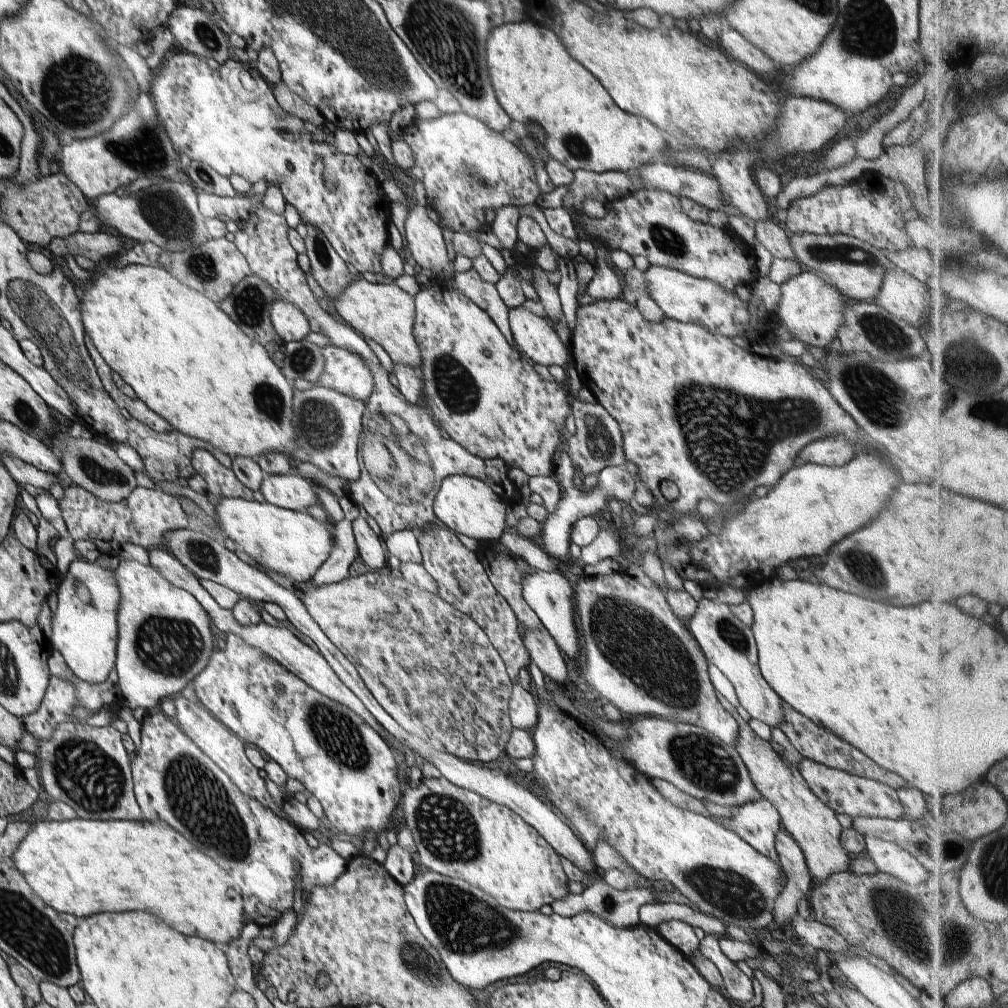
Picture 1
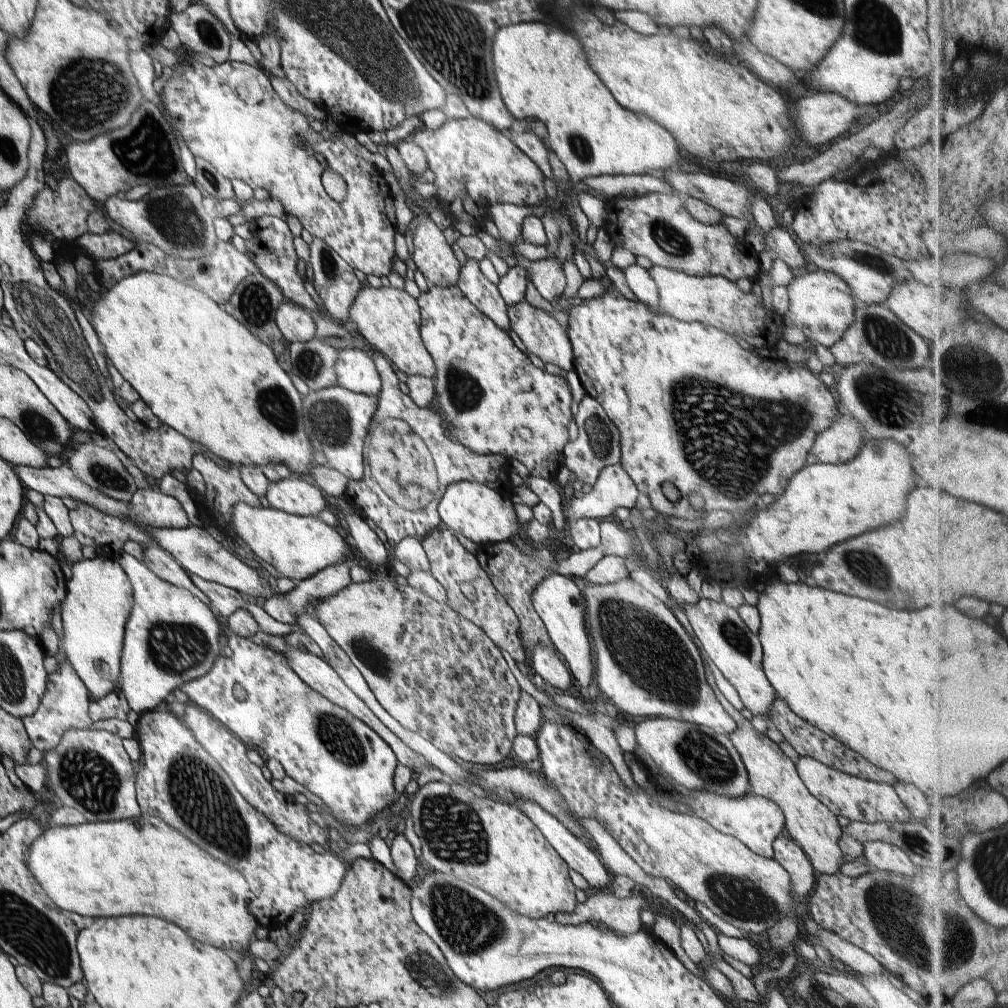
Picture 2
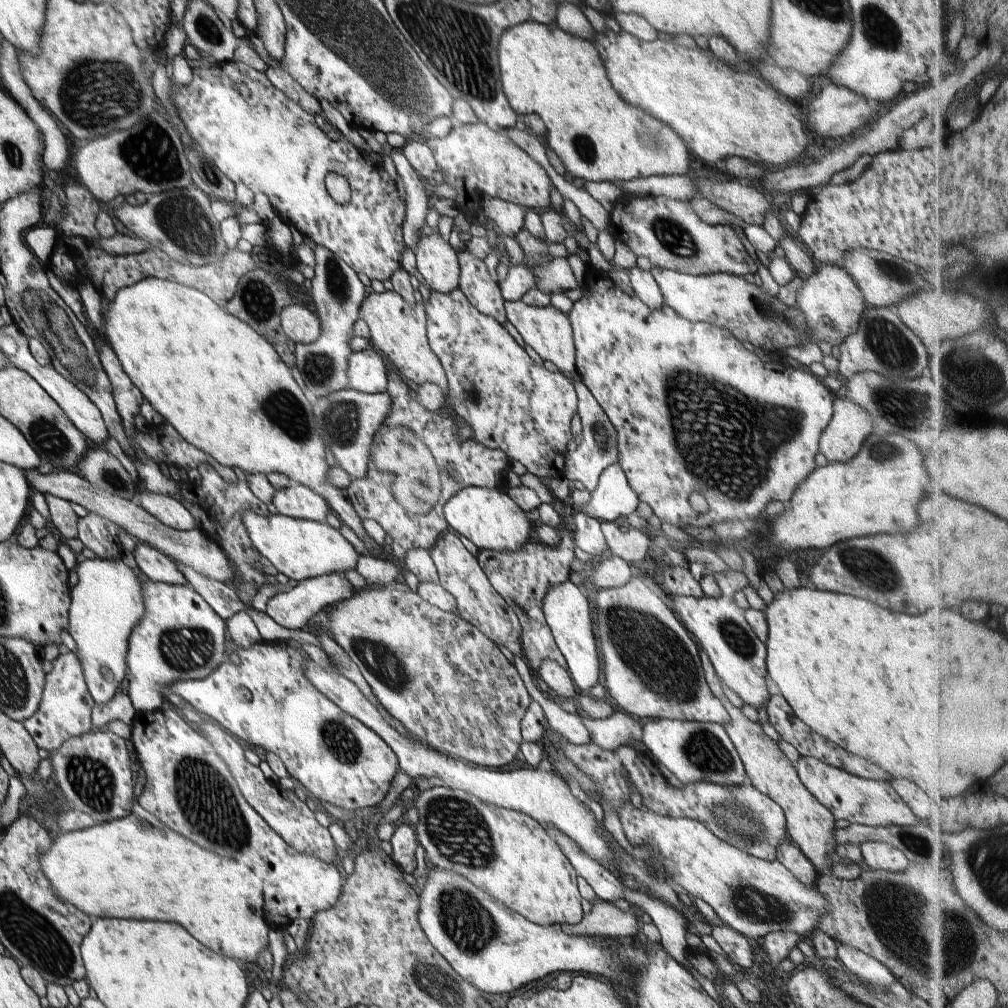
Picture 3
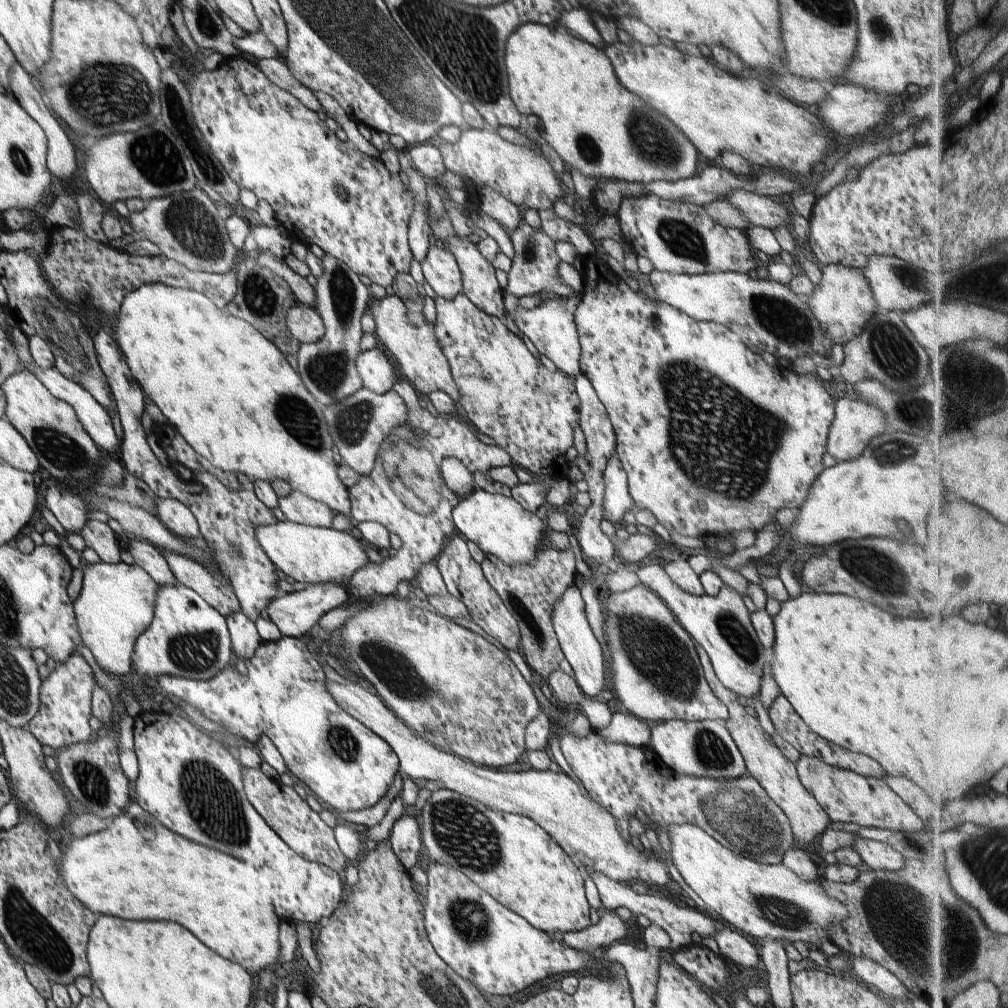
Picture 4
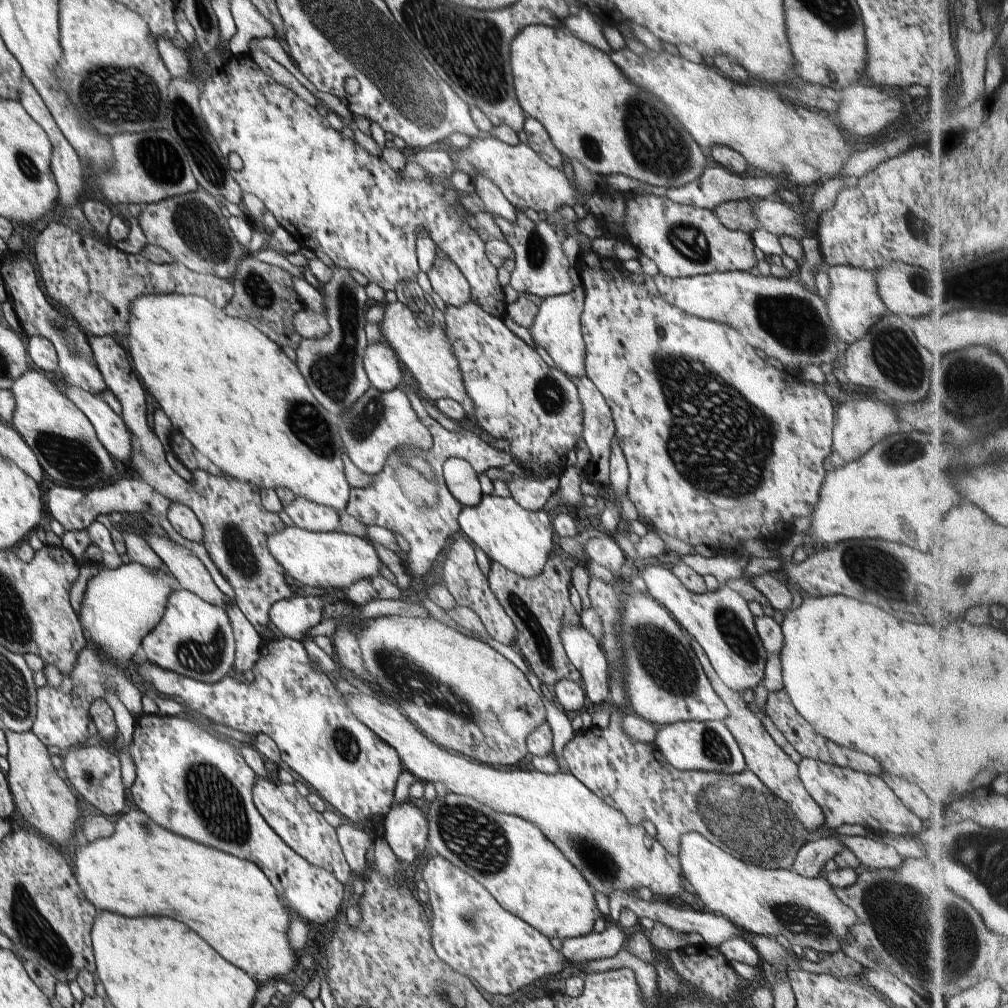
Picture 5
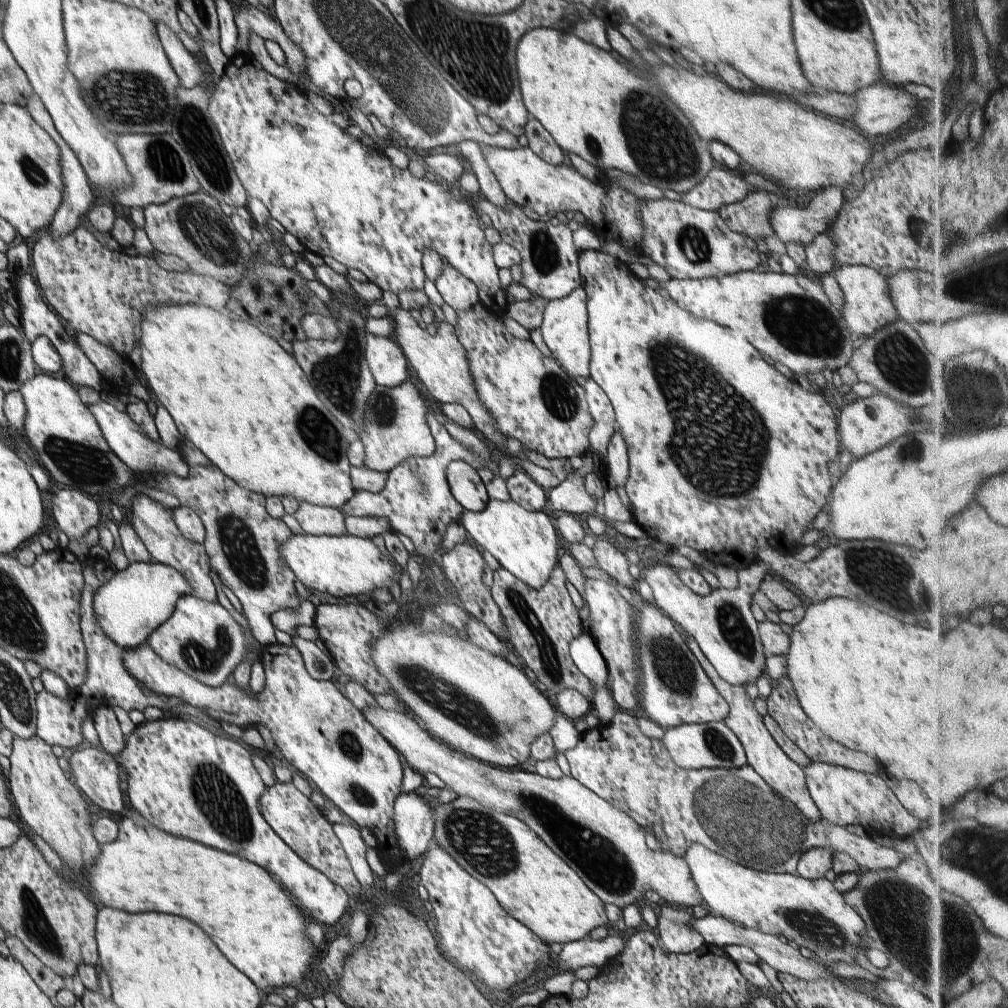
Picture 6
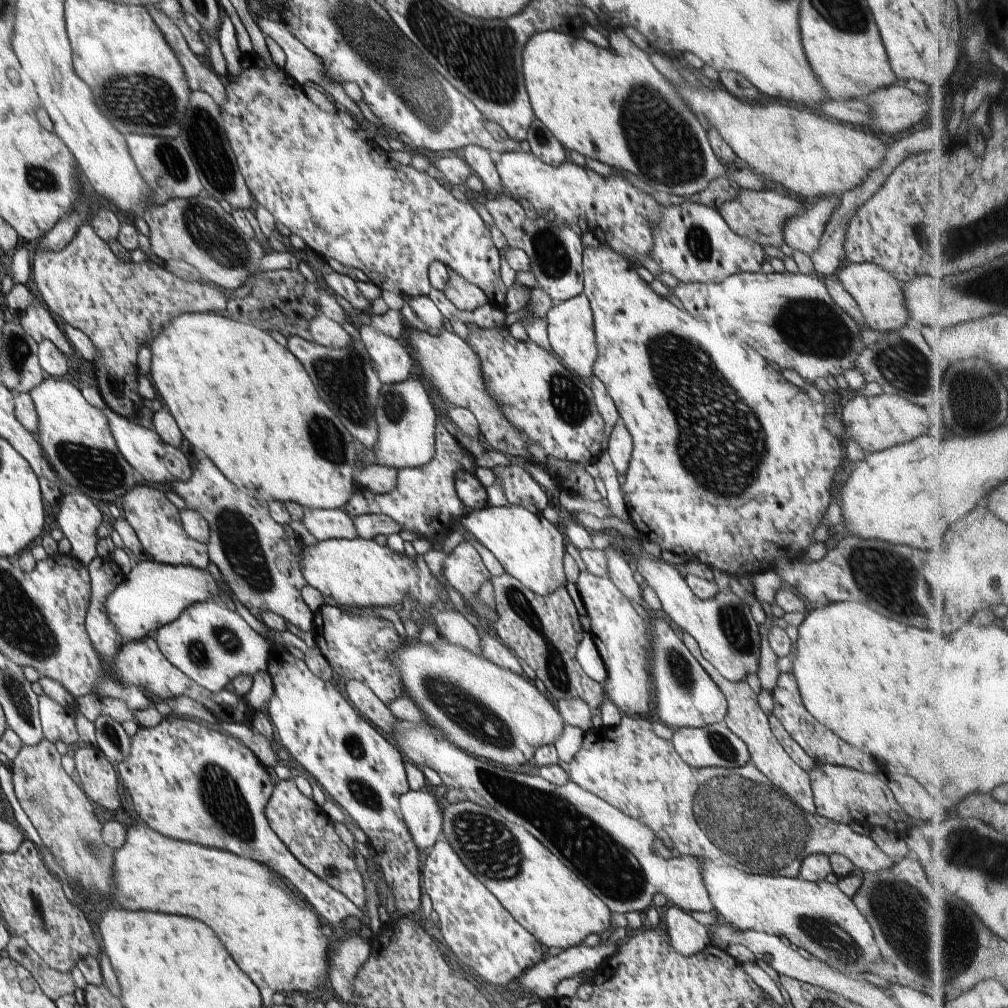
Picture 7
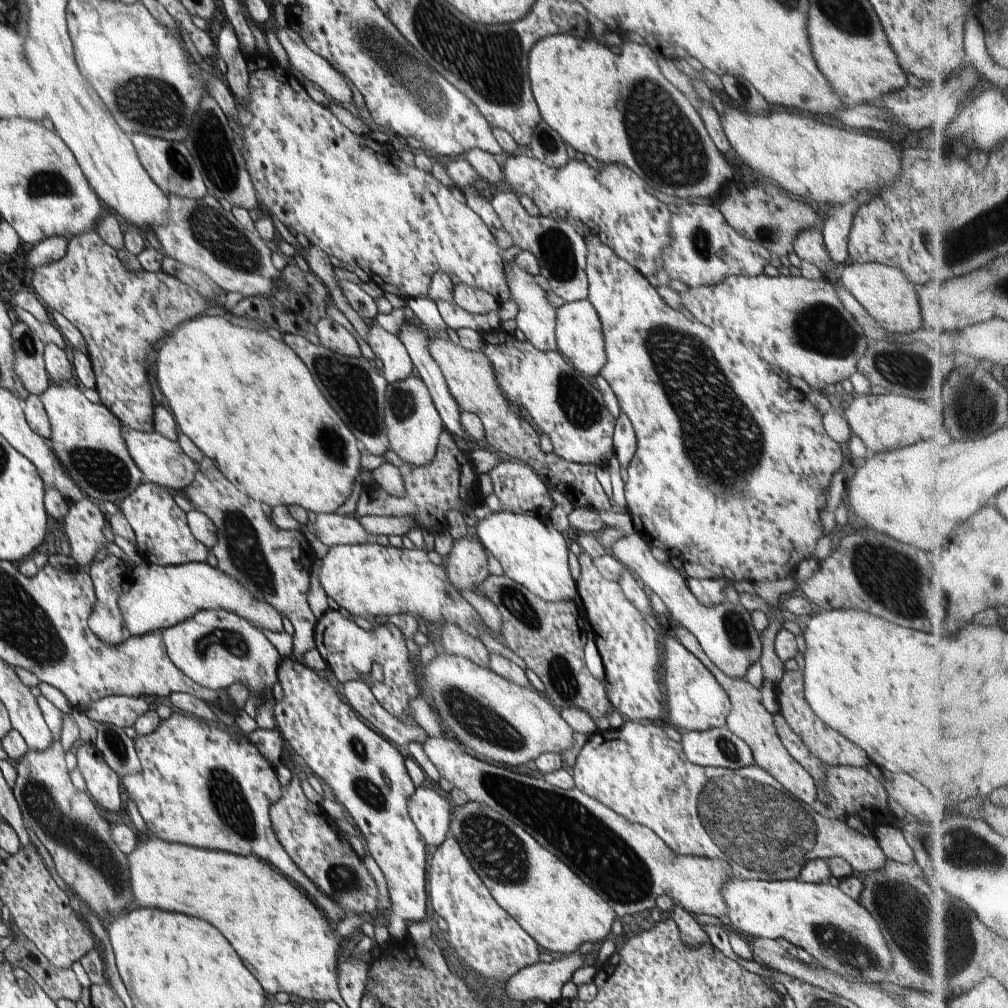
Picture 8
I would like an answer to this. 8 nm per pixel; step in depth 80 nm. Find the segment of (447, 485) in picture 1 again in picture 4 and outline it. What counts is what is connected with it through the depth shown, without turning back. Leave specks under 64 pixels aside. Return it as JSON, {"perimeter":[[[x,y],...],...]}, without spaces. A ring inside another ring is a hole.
{"perimeter":[[[476,490],[467,497],[459,499],[453,510],[453,521],[458,530],[466,539],[475,542],[486,555],[497,556],[507,565],[529,565],[537,559],[537,552],[546,545],[545,538],[548,526],[535,512],[526,510],[514,497],[496,494],[493,490]]]}

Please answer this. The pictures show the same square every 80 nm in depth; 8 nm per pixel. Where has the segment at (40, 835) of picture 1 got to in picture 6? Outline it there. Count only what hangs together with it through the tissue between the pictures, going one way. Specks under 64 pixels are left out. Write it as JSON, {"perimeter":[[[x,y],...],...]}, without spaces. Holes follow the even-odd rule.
{"perimeter":[[[134,811],[132,816],[123,814],[118,838],[112,844],[101,845],[99,857],[84,872],[84,878],[86,888],[90,888],[91,894],[94,892],[95,900],[100,900],[106,907],[129,913],[168,913],[192,920],[208,933],[224,956],[248,976],[263,995],[300,984],[304,978],[313,978],[313,964],[318,961],[317,946],[306,933],[304,916],[279,882],[251,860],[168,834]]]}

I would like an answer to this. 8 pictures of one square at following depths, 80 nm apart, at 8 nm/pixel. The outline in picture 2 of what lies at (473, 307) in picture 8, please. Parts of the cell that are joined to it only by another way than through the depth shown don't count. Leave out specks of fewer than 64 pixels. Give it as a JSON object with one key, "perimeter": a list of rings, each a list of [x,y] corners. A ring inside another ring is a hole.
{"perimeter":[[[428,214],[419,215],[423,218],[416,226],[412,238],[412,246],[414,246],[412,259],[415,266],[422,272],[429,284],[442,288],[457,286],[461,264],[456,259],[452,247],[448,245],[444,234],[436,227],[434,221],[424,219],[428,217]]]}

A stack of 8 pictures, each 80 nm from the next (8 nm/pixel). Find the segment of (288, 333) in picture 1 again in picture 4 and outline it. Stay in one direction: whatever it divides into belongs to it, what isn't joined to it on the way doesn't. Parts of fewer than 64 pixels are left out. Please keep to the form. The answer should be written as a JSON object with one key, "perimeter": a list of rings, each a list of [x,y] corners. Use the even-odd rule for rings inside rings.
{"perimeter":[[[298,304],[288,309],[287,327],[300,344],[311,344],[325,333],[322,317],[316,309]]]}

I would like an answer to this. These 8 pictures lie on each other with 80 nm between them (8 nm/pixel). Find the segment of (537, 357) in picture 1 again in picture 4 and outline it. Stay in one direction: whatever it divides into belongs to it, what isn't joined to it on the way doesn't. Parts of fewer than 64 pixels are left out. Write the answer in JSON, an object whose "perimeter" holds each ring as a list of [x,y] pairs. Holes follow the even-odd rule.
{"perimeter":[[[510,291],[503,293],[503,301],[507,312],[512,316],[519,330],[524,332],[540,353],[545,354],[557,366],[558,371],[572,378],[581,373],[581,346],[575,323],[575,311],[581,301],[581,294],[569,297],[545,299],[532,310],[523,309],[519,305],[519,298]]]}

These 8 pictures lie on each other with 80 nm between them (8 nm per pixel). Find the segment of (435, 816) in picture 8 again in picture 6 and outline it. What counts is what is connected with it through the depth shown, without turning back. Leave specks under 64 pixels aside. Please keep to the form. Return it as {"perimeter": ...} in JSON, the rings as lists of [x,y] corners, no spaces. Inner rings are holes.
{"perimeter":[[[416,792],[400,793],[394,801],[395,833],[408,860],[426,852],[434,842],[433,802]]]}

